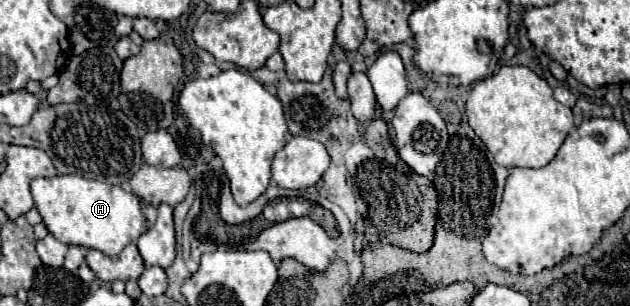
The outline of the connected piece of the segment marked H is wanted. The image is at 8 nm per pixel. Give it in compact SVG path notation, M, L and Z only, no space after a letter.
M59 174L53 178L35 178L31 182L31 196L47 230L63 244L77 244L95 248L107 256L117 256L147 230L139 198L125 192L121 186Z

